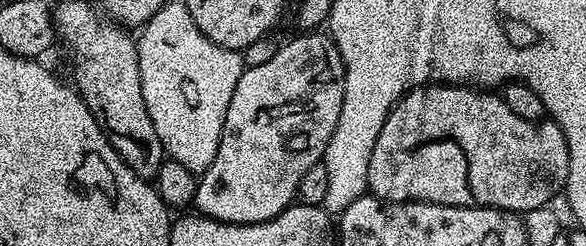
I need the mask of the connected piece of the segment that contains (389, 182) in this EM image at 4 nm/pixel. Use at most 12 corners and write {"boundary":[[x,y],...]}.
{"boundary":[[499,93],[404,95],[370,152],[383,202],[527,212],[569,185],[562,128]]}

